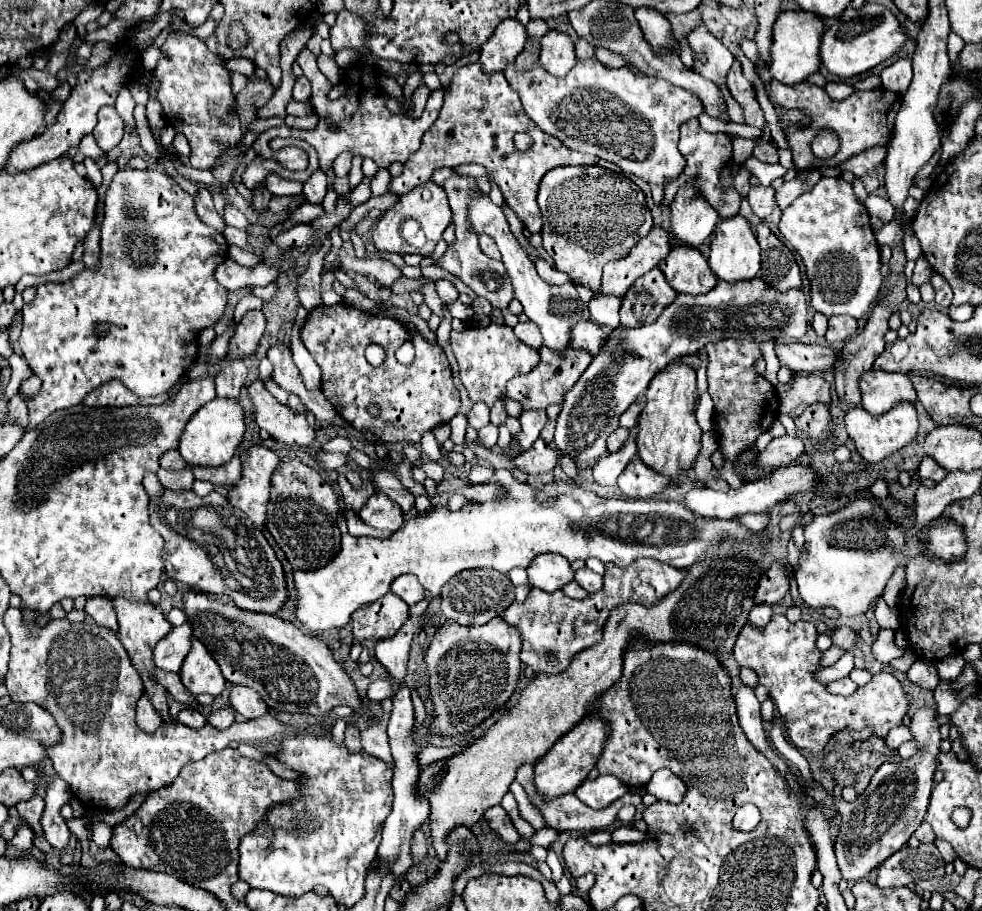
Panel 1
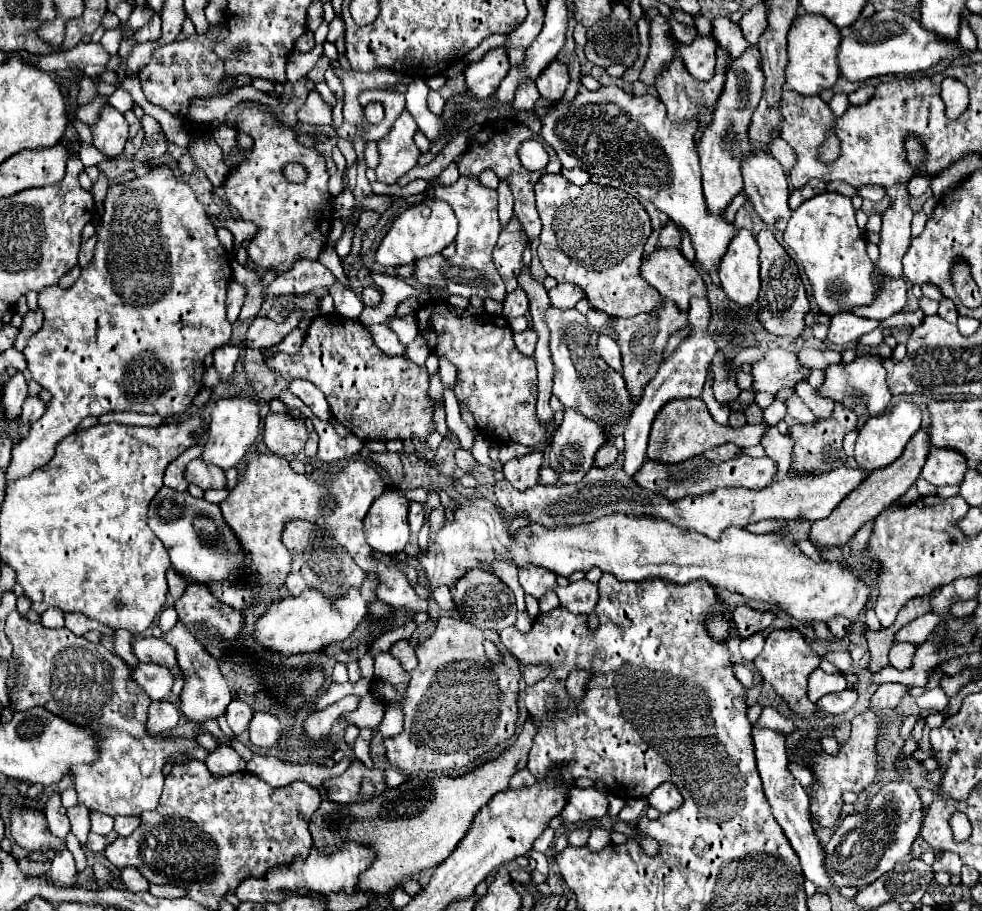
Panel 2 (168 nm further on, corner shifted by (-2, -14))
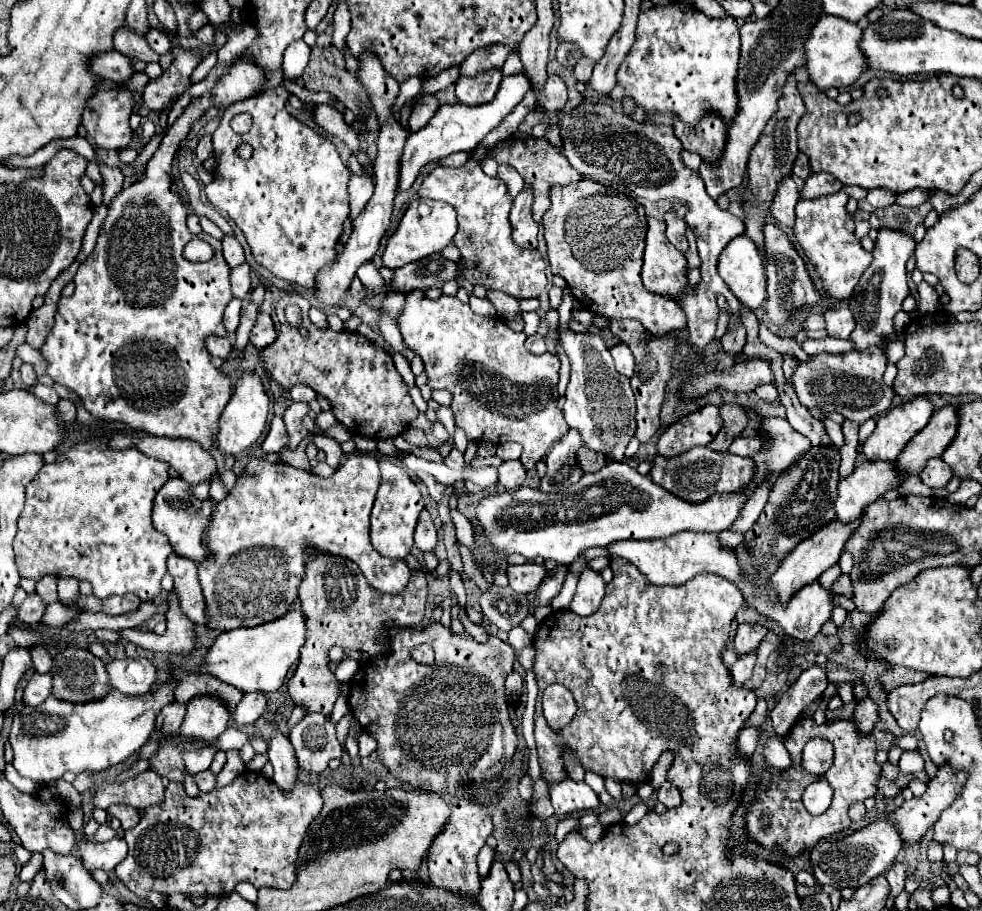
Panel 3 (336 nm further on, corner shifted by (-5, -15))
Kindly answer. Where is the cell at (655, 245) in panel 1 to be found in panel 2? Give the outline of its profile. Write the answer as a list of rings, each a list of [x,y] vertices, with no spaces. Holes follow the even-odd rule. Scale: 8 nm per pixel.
[[[670,220],[666,224],[666,228],[662,230],[660,238],[658,238],[658,246],[674,246],[674,248],[680,248],[680,242],[682,242],[682,234],[680,234],[680,228]]]

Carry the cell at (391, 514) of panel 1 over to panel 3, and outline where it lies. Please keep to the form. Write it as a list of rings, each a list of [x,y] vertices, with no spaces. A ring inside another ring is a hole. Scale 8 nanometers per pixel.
[[[385,459],[379,461],[379,467],[381,467],[381,487],[377,491],[375,505],[371,511],[371,545],[383,557],[403,559],[411,553],[411,547],[413,547],[415,523],[417,523],[417,517],[423,509],[421,493],[401,467],[397,467]]]

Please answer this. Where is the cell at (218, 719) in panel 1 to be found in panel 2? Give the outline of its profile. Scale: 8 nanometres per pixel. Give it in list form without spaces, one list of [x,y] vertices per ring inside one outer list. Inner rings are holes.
[[[232,700],[232,702],[228,704],[226,720],[228,720],[228,726],[232,728],[232,732],[234,732],[236,736],[248,728],[248,722],[252,720],[252,714],[254,714],[254,710],[252,710],[246,702]]]

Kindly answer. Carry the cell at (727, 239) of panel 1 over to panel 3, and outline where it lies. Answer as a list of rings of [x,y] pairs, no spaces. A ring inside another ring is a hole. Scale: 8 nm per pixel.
[[[735,237],[719,255],[719,275],[743,307],[757,309],[765,297],[765,261],[747,237]]]

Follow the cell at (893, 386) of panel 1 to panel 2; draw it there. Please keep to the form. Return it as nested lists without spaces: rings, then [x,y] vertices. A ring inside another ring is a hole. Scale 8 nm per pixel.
[[[860,354],[850,364],[832,364],[824,370],[824,382],[816,388],[816,394],[822,398],[832,398],[834,402],[842,402],[856,416],[870,418],[882,414],[890,404],[890,390],[886,386],[886,370],[882,366],[882,358],[876,354]]]

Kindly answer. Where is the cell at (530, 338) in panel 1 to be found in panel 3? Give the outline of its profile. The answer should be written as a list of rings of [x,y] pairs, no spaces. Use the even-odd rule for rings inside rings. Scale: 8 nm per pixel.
[[[535,333],[535,335],[527,337],[525,347],[527,347],[527,351],[531,351],[531,353],[535,353],[535,355],[541,355],[541,353],[545,353],[545,351],[547,351],[545,341],[543,341],[543,337],[541,337],[539,333]]]

